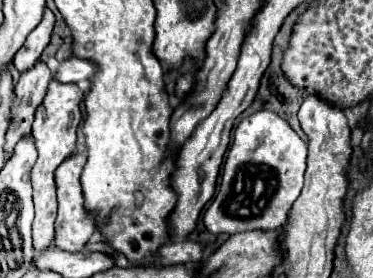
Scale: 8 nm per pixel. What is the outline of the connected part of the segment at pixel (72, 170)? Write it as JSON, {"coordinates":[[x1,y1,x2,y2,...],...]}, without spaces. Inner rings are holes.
{"coordinates":[[74,153,68,157,56,171,56,187,58,187,58,217,56,217,56,247,62,251,82,251,84,245,92,239,94,235,94,221,90,215,86,215,84,209,84,197,82,197,82,187,80,187,80,173,86,163,86,155]]}

